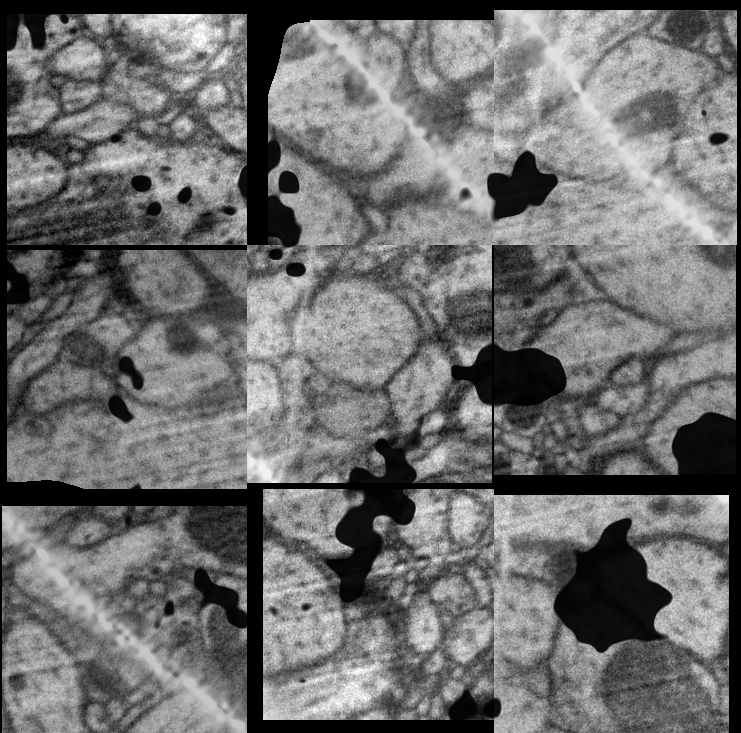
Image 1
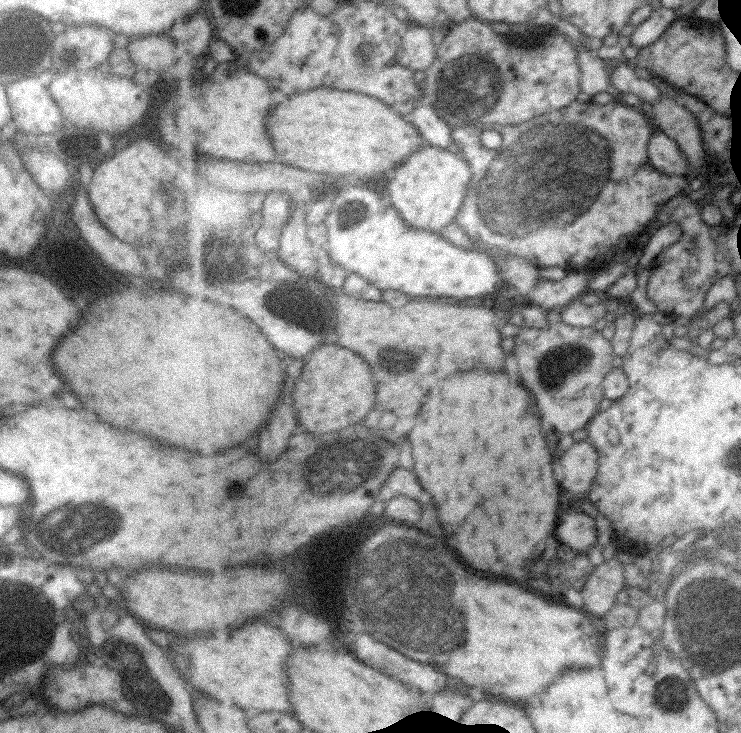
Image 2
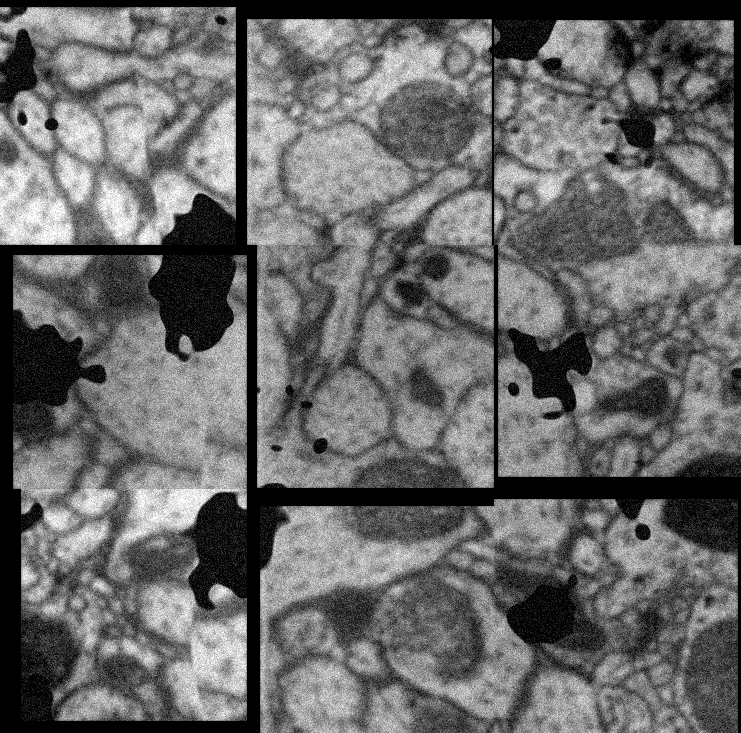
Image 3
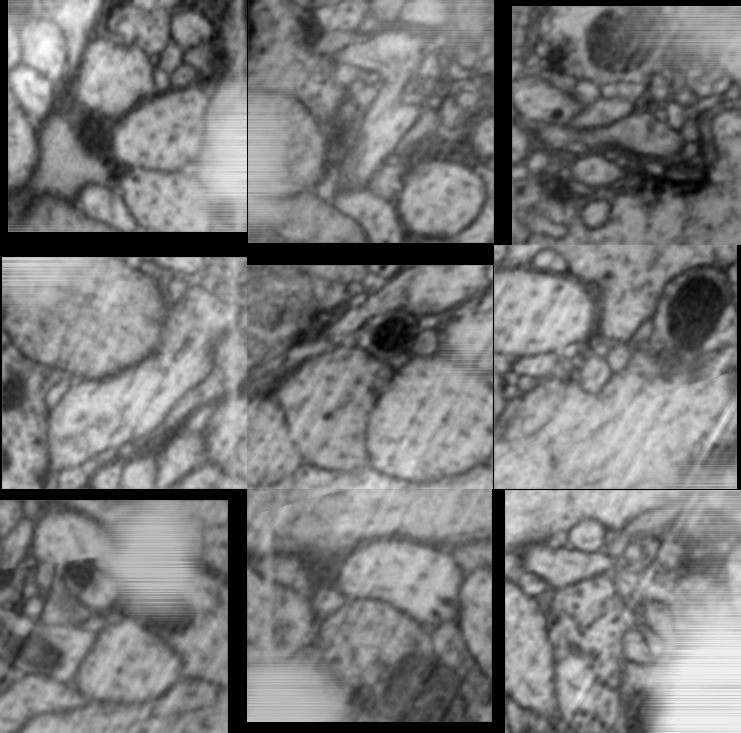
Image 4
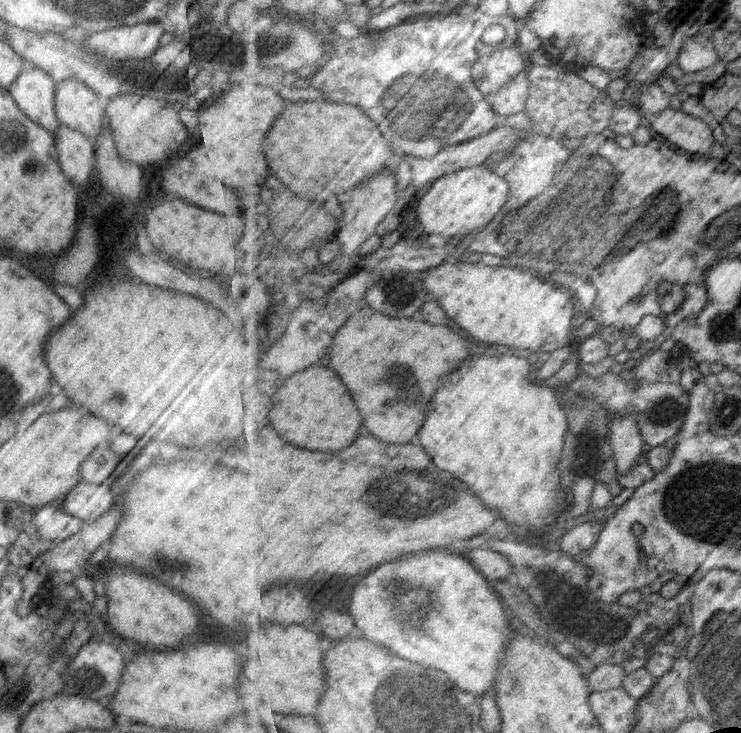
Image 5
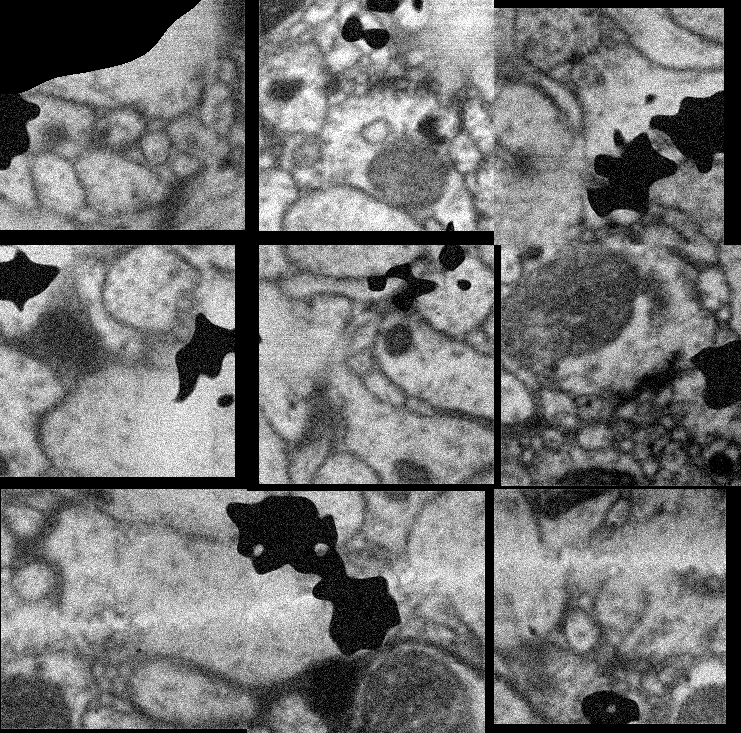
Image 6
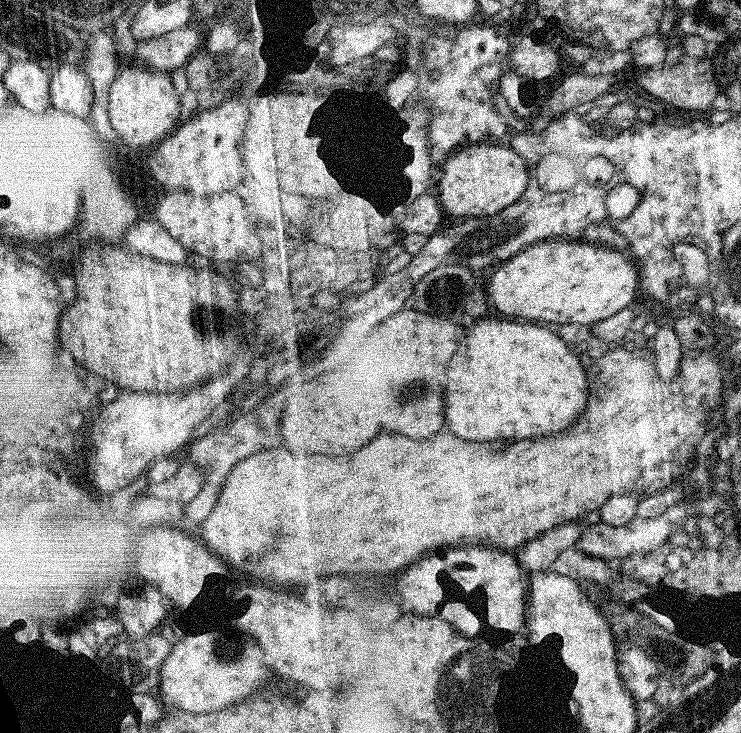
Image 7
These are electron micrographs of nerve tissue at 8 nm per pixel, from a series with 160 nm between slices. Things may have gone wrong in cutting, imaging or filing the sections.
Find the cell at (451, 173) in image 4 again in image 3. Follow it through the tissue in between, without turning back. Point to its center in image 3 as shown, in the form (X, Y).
(469, 228)

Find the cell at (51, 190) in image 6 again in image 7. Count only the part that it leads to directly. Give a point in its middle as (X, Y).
(70, 90)

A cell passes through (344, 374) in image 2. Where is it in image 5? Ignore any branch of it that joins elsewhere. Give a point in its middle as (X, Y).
(316, 411)

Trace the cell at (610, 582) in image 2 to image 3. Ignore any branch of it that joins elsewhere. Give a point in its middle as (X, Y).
(618, 668)

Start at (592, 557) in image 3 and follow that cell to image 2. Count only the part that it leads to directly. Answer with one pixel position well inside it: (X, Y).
(578, 530)

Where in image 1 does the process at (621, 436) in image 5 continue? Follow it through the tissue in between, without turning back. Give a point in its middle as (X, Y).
(423, 625)

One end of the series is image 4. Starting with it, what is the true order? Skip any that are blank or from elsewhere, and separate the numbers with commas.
4, 7, 1, 5, 3, 6, 2

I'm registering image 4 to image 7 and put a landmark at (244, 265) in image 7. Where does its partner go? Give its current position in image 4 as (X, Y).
(196, 279)

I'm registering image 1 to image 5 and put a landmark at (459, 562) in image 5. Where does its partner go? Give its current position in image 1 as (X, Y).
(716, 552)

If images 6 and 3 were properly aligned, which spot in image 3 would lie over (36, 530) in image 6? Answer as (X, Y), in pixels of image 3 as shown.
(76, 482)

